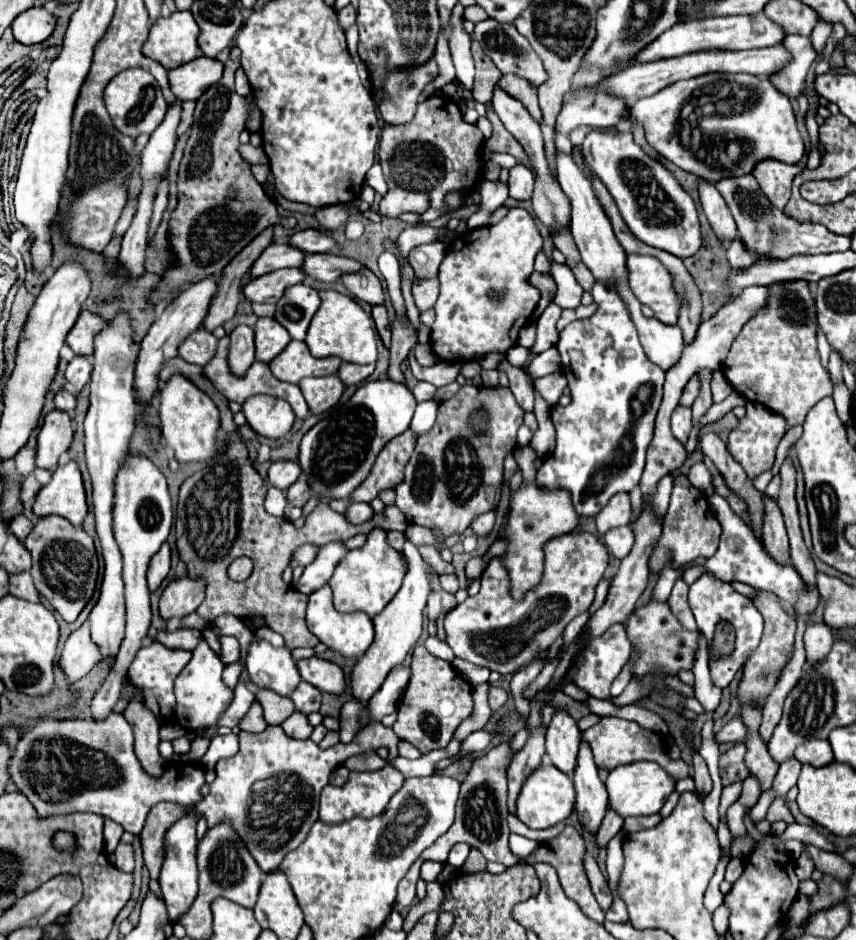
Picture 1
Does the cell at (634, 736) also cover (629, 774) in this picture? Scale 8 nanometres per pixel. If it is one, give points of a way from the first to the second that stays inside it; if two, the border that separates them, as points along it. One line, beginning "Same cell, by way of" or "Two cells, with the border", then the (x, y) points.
Two cells, with the border (610, 772), (621, 765), (650, 761), (664, 767), (677, 780)

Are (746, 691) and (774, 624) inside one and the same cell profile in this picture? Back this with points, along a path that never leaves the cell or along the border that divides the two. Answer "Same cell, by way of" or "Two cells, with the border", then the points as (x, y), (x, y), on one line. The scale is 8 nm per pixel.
Same cell, by way of (763, 657)

